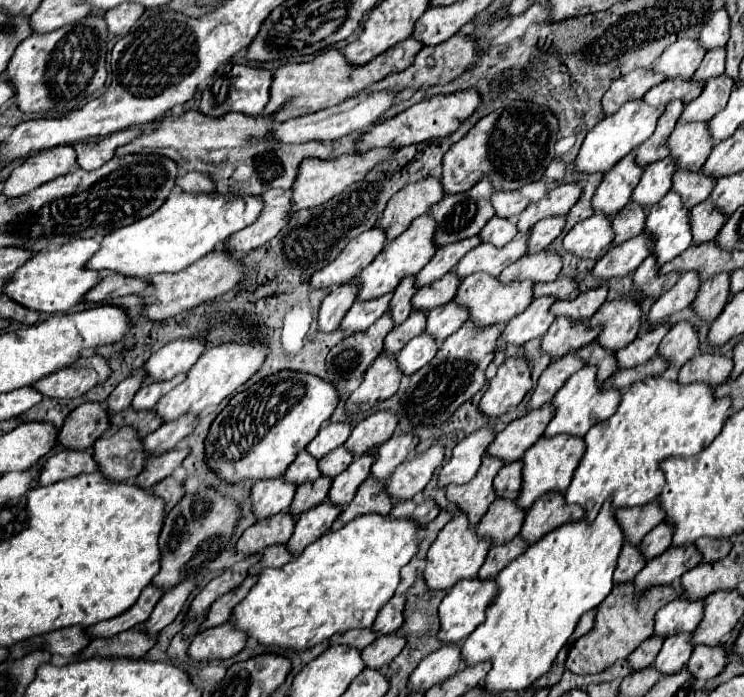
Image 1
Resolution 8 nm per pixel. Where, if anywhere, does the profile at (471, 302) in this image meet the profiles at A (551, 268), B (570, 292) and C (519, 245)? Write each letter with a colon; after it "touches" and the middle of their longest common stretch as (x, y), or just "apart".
A: touches (514, 281)
B: touches (532, 291)
C: touches (477, 272)

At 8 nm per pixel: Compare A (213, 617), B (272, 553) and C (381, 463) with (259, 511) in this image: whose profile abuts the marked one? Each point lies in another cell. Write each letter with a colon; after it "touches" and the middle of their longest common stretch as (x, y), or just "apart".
A: apart
B: apart
C: apart

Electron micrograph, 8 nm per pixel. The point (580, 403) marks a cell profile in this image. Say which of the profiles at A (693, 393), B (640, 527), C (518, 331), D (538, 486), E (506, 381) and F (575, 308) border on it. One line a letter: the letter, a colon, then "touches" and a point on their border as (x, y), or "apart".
A: touches (603, 420)
B: apart
C: apart
D: touches (563, 433)
E: apart
F: apart

